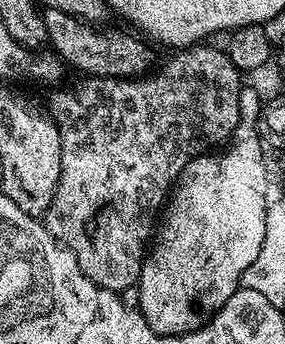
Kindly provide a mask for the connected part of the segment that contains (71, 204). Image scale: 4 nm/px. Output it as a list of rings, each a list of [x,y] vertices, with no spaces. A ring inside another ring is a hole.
[[[198,44],[196,46],[190,46],[188,48],[178,49],[176,52],[170,53],[173,54],[169,59],[166,60],[165,63],[158,65],[156,69],[152,72],[145,74],[142,77],[136,78],[98,78],[98,77],[86,77],[83,81],[85,82],[77,82],[74,86],[65,86],[62,85],[60,88],[62,90],[57,90],[53,95],[50,96],[49,102],[47,101],[47,109],[49,113],[53,115],[53,120],[55,124],[58,126],[59,130],[59,140],[62,141],[62,150],[61,150],[61,170],[60,170],[60,178],[58,180],[58,184],[56,186],[55,196],[52,199],[50,206],[47,209],[47,213],[43,216],[43,221],[45,226],[49,230],[49,234],[52,235],[54,239],[60,242],[62,245],[68,247],[68,249],[72,252],[74,256],[76,256],[77,263],[80,266],[80,270],[83,271],[85,275],[89,279],[92,280],[93,283],[99,284],[100,287],[103,287],[104,290],[109,290],[113,293],[121,293],[123,289],[129,288],[129,286],[136,284],[138,279],[141,278],[142,272],[142,264],[144,262],[147,249],[152,239],[155,227],[153,228],[153,222],[155,220],[155,216],[159,214],[159,211],[162,207],[159,204],[159,200],[161,200],[161,194],[163,194],[163,190],[165,190],[165,186],[167,184],[172,184],[172,182],[176,182],[178,178],[181,177],[182,171],[185,170],[185,166],[189,161],[193,158],[198,158],[200,154],[212,151],[214,148],[220,147],[222,144],[228,143],[230,139],[236,135],[237,125],[239,124],[239,120],[241,119],[241,109],[239,108],[239,92],[241,91],[241,87],[243,85],[243,74],[242,71],[237,70],[235,68],[235,64],[231,64],[231,60],[229,59],[228,53],[223,51],[216,51],[215,48],[208,46],[206,44]]]

